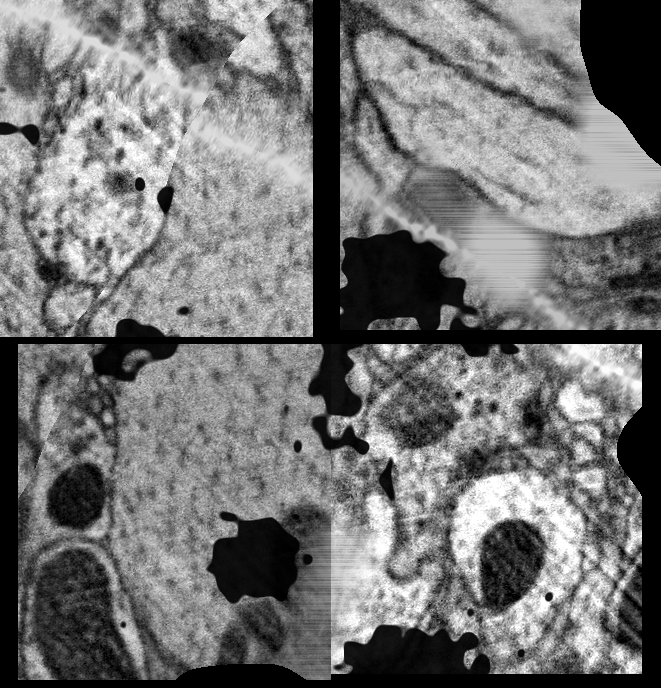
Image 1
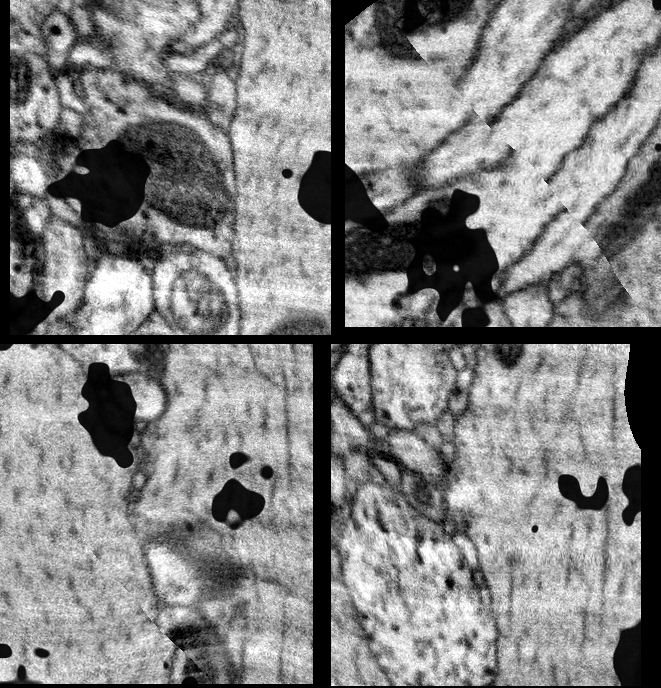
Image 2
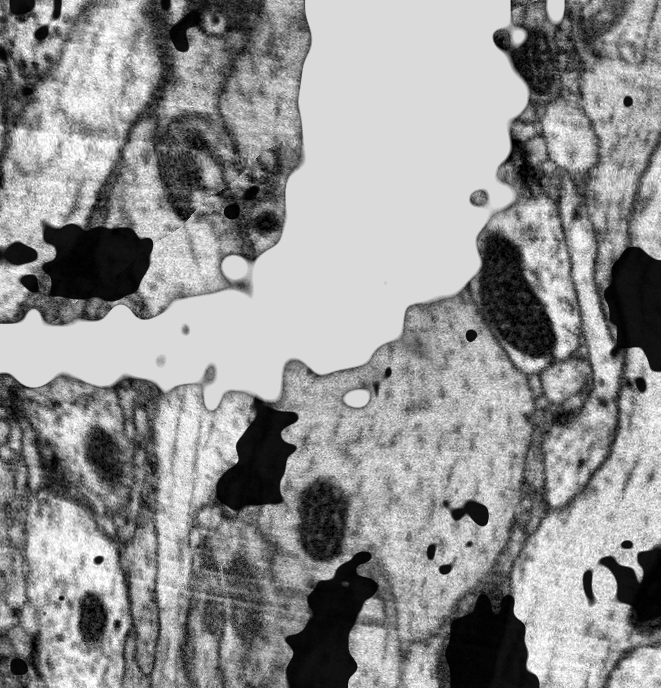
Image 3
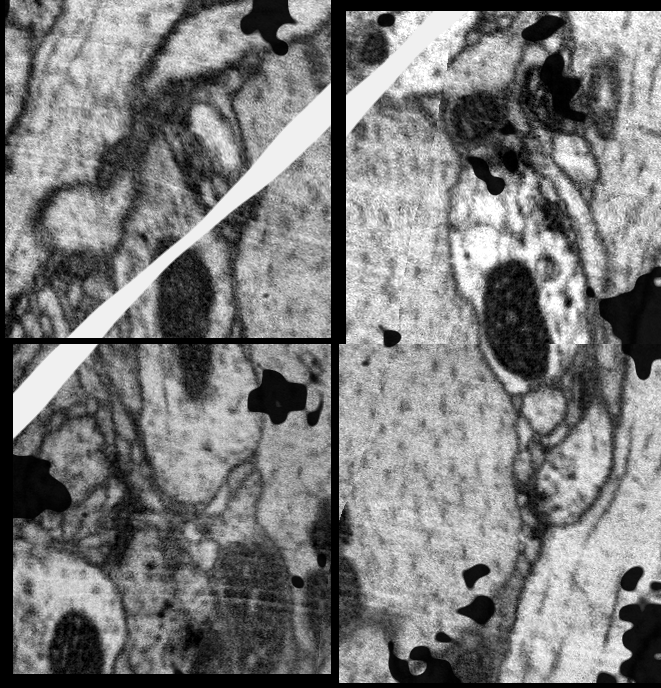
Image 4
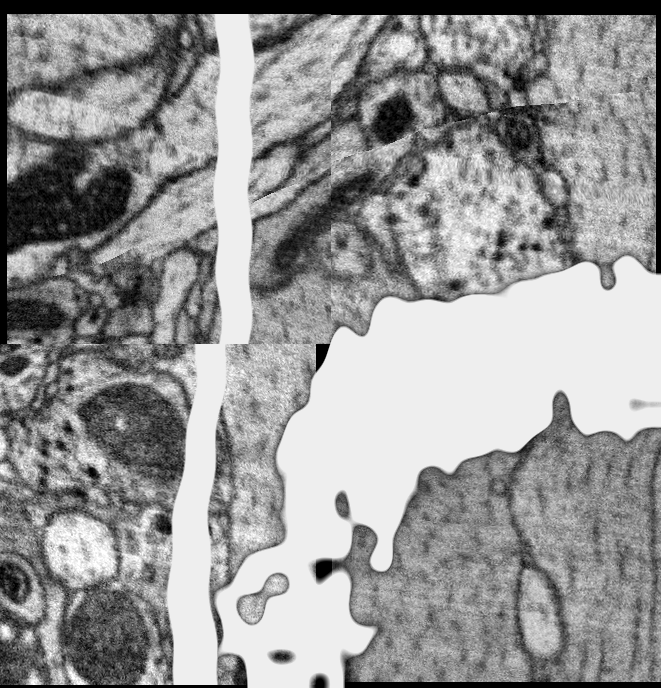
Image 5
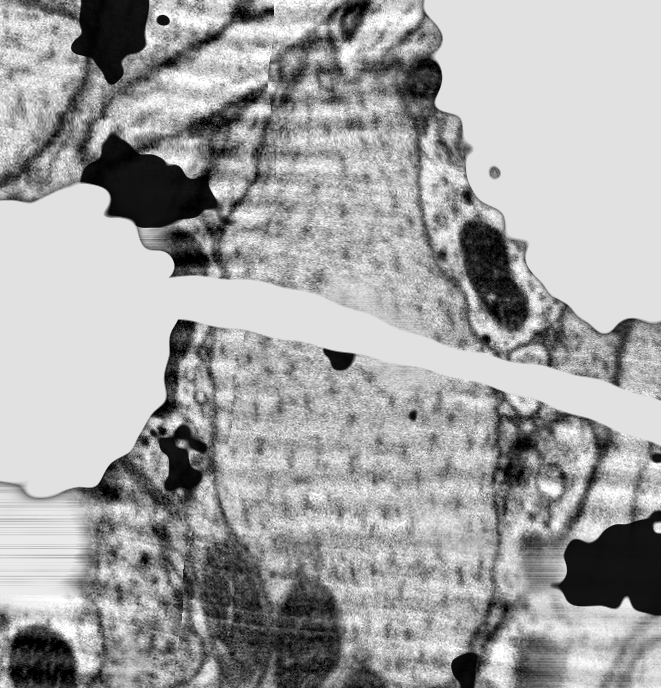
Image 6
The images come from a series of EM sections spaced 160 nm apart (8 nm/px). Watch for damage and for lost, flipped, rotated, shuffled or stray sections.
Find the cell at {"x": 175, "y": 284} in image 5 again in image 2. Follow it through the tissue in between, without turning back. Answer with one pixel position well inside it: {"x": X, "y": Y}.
{"x": 531, "y": 310}

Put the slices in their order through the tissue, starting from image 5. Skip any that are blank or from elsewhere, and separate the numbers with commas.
5, 2, 1, 6, 4, 3

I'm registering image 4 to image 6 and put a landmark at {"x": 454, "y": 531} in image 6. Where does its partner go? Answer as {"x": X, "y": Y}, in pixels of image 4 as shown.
{"x": 477, "y": 529}

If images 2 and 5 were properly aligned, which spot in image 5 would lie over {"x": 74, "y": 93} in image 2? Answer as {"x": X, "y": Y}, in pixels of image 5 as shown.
{"x": 49, "y": 372}

